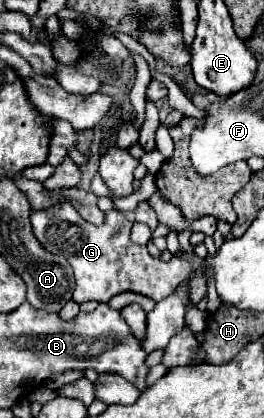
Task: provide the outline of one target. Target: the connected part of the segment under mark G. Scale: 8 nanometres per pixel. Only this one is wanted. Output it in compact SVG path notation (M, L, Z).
M61 201L53 205L53 209L39 209L31 213L31 227L41 241L41 245L55 255L63 255L75 273L75 291L73 299L77 303L85 301L103 301L107 303L113 295L123 291L135 291L151 297L153 301L161 301L169 297L175 287L179 287L191 275L191 263L173 255L169 261L161 261L149 255L147 245L135 245L129 239L131 221L117 209L109 211L105 217L105 225L95 227L89 225L81 215L73 209L69 201Z

